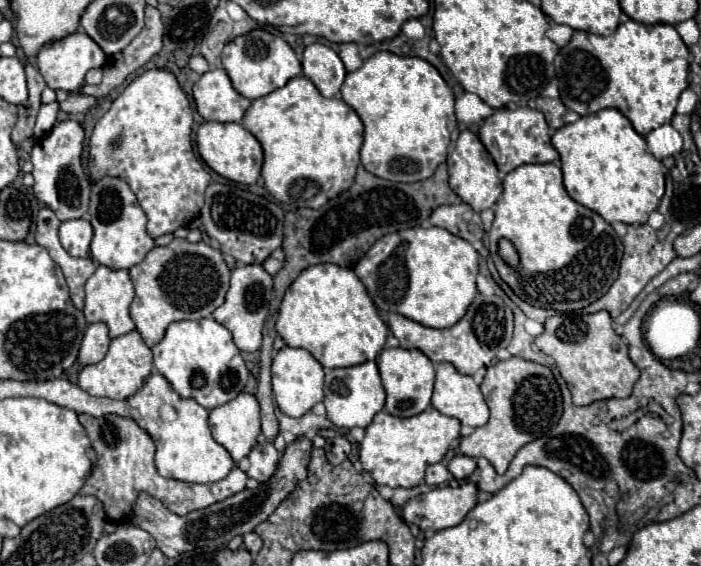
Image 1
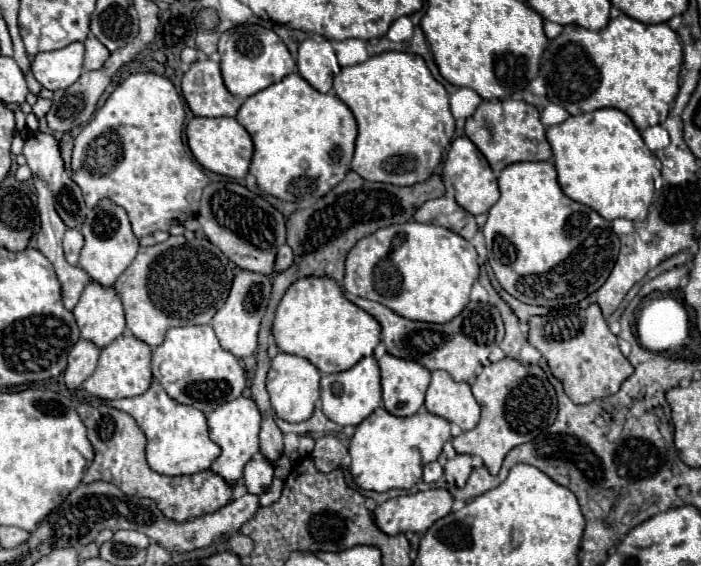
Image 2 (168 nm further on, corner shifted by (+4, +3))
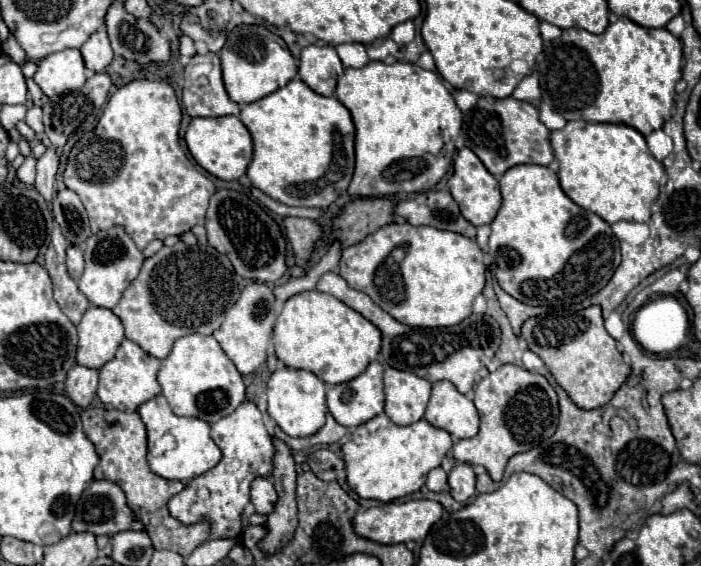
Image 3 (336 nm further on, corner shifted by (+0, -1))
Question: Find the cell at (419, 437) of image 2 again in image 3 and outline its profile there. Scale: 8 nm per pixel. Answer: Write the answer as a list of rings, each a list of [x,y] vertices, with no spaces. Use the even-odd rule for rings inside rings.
[[[378,414],[352,432],[352,440],[342,446],[342,458],[346,462],[348,486],[360,498],[374,498],[390,502],[418,492],[426,474],[438,468],[446,452],[452,448],[452,438],[446,430],[432,426],[424,418],[410,426],[394,424],[386,414]]]

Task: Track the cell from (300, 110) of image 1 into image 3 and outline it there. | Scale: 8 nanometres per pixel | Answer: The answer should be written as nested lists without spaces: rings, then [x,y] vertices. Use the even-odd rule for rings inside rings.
[[[294,78],[270,96],[246,104],[240,120],[254,140],[254,158],[246,174],[266,196],[288,206],[328,208],[346,192],[354,174],[356,128],[338,98],[320,96]]]

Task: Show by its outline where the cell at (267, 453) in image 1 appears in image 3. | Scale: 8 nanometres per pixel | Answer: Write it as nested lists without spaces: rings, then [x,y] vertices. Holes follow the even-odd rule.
[[[258,476],[258,480],[254,480],[252,484],[252,504],[256,508],[256,512],[260,514],[270,514],[274,510],[276,504],[276,490],[270,478]]]

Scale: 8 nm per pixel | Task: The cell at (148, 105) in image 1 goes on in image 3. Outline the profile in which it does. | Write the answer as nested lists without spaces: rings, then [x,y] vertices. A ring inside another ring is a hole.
[[[134,80],[110,96],[98,126],[76,142],[64,170],[64,184],[82,198],[92,232],[120,224],[136,246],[144,250],[154,238],[164,240],[172,234],[180,236],[192,226],[204,224],[208,200],[216,192],[216,186],[180,148],[180,122],[182,108],[174,88],[166,82]]]

